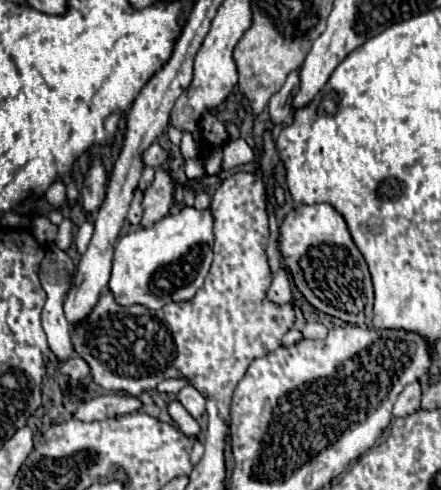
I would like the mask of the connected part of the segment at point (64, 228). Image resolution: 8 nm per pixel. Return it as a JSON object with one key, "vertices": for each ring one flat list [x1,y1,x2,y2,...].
{"vertices":[[65,218,63,222,58,226,57,238,55,240,56,246,66,251,72,243,72,221,70,218]]}

